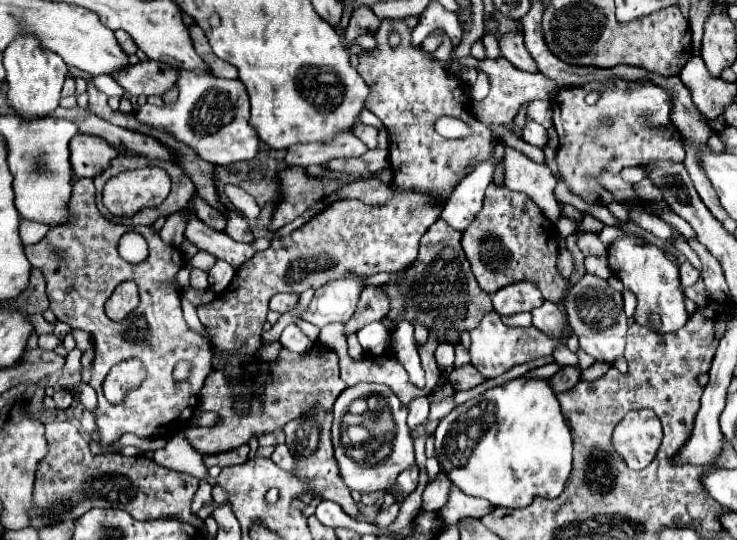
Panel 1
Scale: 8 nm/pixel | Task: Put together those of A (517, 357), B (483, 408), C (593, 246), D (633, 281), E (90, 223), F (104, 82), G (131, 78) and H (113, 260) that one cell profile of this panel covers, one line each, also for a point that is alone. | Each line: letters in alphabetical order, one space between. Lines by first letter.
A
B
C
D
E H
F
G

